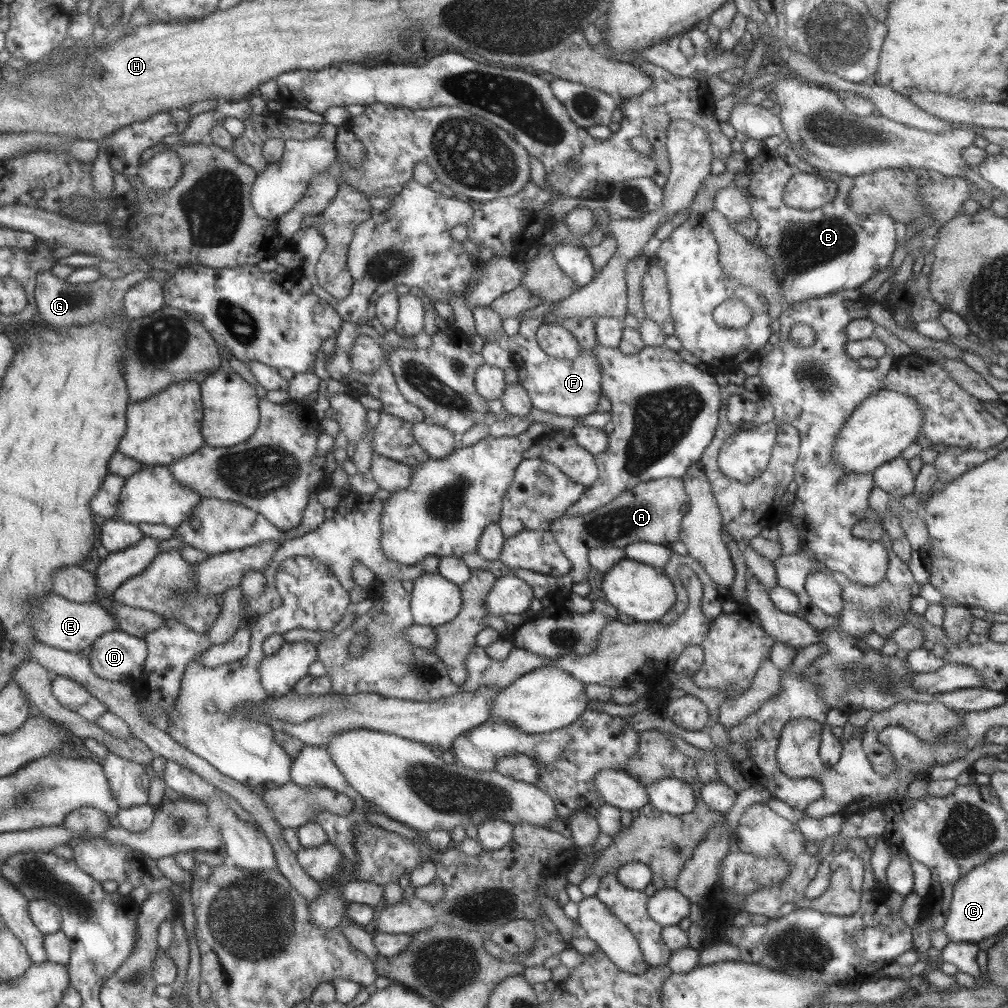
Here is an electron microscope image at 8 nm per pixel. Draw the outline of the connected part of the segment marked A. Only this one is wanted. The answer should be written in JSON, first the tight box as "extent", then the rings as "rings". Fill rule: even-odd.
{"extent":[510,477,690,612],"rings":[[[664,477],[663,479],[650,480],[637,483],[634,488],[624,490],[612,502],[584,514],[584,516],[566,516],[554,520],[550,531],[559,544],[561,551],[570,559],[572,570],[562,576],[552,576],[534,572],[533,570],[510,570],[533,589],[534,597],[539,598],[544,612],[552,608],[559,600],[564,600],[572,595],[572,584],[588,582],[592,570],[588,567],[590,549],[598,547],[625,548],[632,542],[646,541],[654,544],[671,546],[680,541],[681,522],[690,510],[690,497],[684,491],[684,481],[680,478]]]}

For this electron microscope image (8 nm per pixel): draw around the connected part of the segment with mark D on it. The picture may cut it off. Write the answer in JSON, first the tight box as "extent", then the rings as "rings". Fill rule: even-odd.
{"extent":[89,629,148,685],"rings":[[[114,629],[96,639],[89,661],[96,675],[133,685],[144,672],[146,658],[148,643],[145,637]]]}

